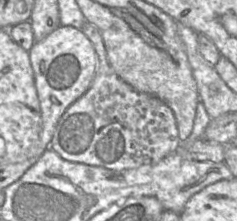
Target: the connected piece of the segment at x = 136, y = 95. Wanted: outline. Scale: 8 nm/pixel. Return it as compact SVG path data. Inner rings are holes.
M85 21L81 30L94 46L96 73L89 89L61 116L50 148L67 161L100 166L115 171L156 164L169 154L176 152L181 142L172 110L159 98L136 91L118 77L109 64L101 32L95 25Z

